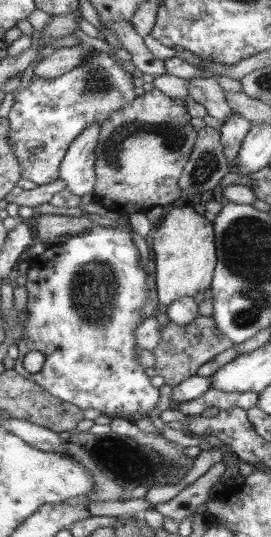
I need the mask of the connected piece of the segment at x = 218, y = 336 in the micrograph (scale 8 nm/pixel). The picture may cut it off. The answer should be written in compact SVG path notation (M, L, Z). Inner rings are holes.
M201 315L187 326L177 325L171 321L166 326L159 325L159 336L159 345L151 351L156 359L156 364L151 371L155 375L162 375L165 383L172 387L179 385L183 380L196 376L199 369L208 361L215 359L226 349L233 348L235 344L229 337L225 337L221 333L212 317L202 317Z

